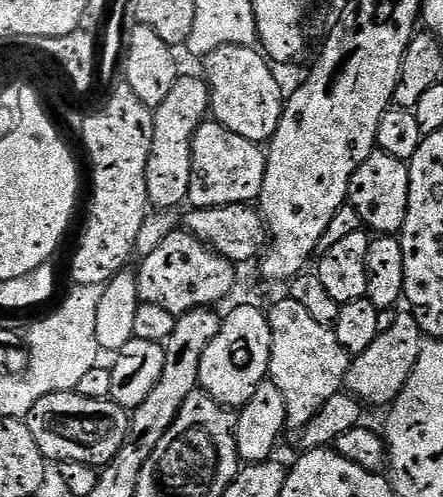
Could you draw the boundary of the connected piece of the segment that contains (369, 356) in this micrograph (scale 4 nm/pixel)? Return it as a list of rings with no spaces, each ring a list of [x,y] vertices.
[[[400,310],[394,324],[379,333],[373,345],[365,349],[365,353],[352,358],[345,380],[346,390],[364,404],[376,403],[377,406],[386,408],[395,402],[405,381],[409,381],[409,373],[413,373],[417,365],[417,357],[421,353],[424,342],[424,333],[417,325],[415,316],[410,310]]]

